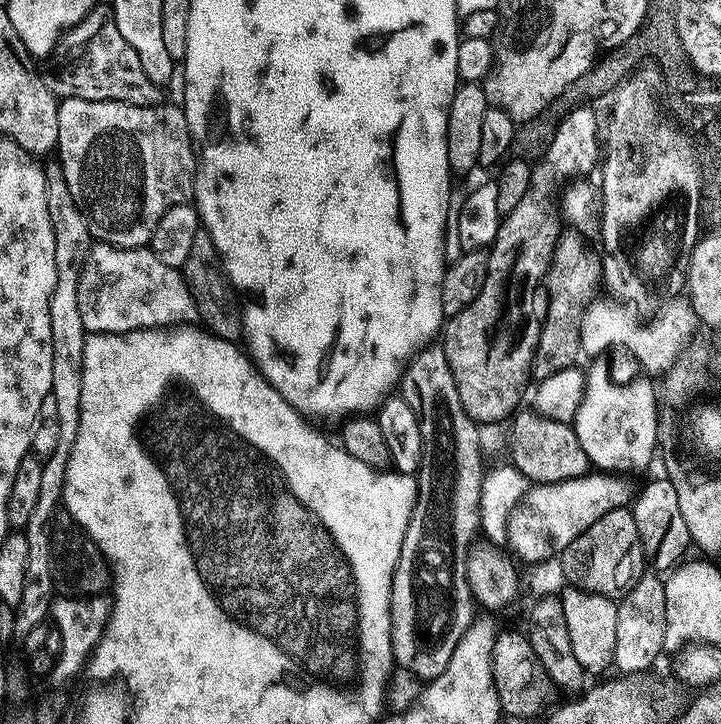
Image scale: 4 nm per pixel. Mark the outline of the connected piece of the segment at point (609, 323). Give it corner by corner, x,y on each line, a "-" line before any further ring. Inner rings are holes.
605,298
596,300
588,309
586,307
579,313
580,351
588,358
600,358
611,348
621,348
629,352
648,372
664,374
668,368
677,363
676,358
683,351
685,344
697,331
698,319
687,303
664,304
652,320
639,320
627,303
619,299
-
689,335
689,336
688,336

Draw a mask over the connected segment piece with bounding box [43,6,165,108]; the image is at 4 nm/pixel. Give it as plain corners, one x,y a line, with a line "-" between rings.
108,6
91,8
82,22
65,33
50,63
52,65
48,72
43,73
44,85
60,100
113,100
143,108
155,108
165,99
165,89
154,83
146,70
142,70
142,62
138,62
134,46
130,46
130,42
122,38
122,30
118,30
112,9

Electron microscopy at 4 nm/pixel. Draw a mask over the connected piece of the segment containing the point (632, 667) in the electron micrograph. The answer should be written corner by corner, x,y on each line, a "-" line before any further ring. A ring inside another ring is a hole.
656,574
641,576
638,583
621,596
618,610
618,638
614,638
615,671
620,674
644,674
648,667
664,652
664,634
666,632
666,598
664,580

